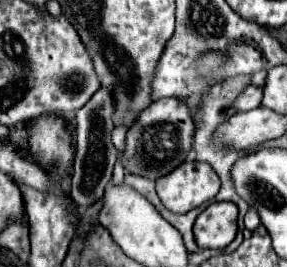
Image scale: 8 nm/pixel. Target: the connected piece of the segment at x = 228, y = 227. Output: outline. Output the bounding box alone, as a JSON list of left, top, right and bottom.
[193,203,237,249]

